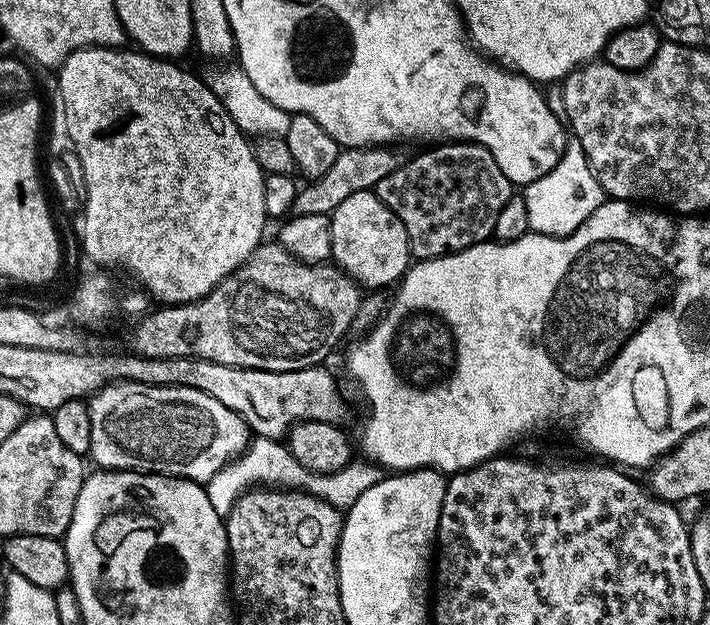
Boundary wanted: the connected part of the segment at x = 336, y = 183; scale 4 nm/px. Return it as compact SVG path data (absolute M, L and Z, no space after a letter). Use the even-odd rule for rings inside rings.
M377 146L375 148L345 148L334 158L334 166L322 174L322 178L307 181L297 191L292 206L292 212L297 216L304 214L322 214L328 216L341 202L346 202L350 194L370 192L375 190L378 182L386 178L386 174L394 174L402 163L402 156L396 153L392 146Z

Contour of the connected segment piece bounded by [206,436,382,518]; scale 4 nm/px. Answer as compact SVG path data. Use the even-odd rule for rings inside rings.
M256 436L243 454L230 461L222 470L218 470L214 478L206 481L206 487L210 506L214 506L214 510L218 510L218 514L224 518L245 492L257 486L308 492L320 500L330 502L330 506L347 510L352 508L354 502L358 502L358 498L362 498L362 494L366 494L366 490L370 490L370 486L374 486L381 478L381 469L364 458L353 459L351 464L347 464L345 468L334 474L314 474L306 470L306 466L301 466L298 458L294 458L294 454L288 452L287 443L271 440L265 436Z

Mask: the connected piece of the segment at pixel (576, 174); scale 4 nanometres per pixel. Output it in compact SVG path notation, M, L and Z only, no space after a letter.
M574 138L565 143L564 153L558 166L554 166L550 174L542 174L542 178L523 185L522 195L526 204L526 217L529 218L528 227L533 233L542 236L568 236L574 230L578 230L578 226L582 226L582 222L586 222L586 218L590 218L590 214L594 214L594 210L598 210L598 206L606 199L604 188L588 165L582 146Z

